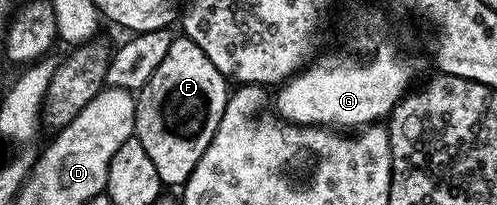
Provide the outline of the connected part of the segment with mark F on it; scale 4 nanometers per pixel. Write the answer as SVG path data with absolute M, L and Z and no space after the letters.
M178 36L170 41L163 64L155 68L151 80L139 92L135 131L147 156L151 156L151 164L155 164L155 172L159 172L162 187L184 187L191 172L195 172L195 164L207 152L207 144L211 144L219 120L223 120L230 93L219 68L191 39Z

